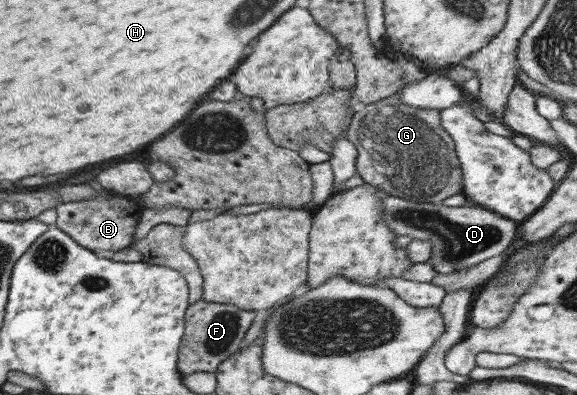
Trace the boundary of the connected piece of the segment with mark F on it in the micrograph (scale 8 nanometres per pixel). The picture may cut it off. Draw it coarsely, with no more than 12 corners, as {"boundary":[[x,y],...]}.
{"boundary":[[202,298],[184,314],[182,375],[217,370],[258,312]]}

